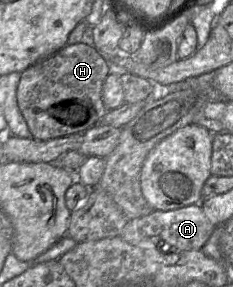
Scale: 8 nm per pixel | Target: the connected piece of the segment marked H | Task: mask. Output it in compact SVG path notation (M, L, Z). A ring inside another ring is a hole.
M83 43L66 45L52 56L24 70L17 86L16 97L19 110L27 123L31 137L35 140L46 141L82 133L96 125L99 119L107 113L102 100L102 87L108 74L109 65L97 49ZM87 108L92 108L92 114L83 119L80 114L83 114L83 110ZM75 110L78 113L76 117L74 114L67 114Z

